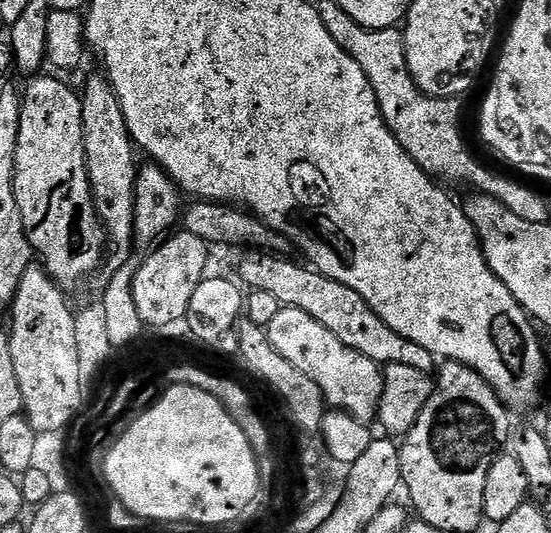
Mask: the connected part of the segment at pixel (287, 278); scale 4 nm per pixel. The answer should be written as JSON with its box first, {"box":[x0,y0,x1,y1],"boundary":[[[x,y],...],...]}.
{"box":[238,252,436,375],"boundary":[[[244,252],[238,262],[238,280],[248,290],[256,289],[273,295],[281,307],[305,311],[305,315],[317,319],[321,327],[333,331],[333,335],[337,335],[337,339],[341,339],[345,347],[365,355],[365,359],[369,359],[377,366],[386,367],[401,363],[404,367],[413,367],[416,371],[428,375],[436,372],[435,354],[425,351],[421,343],[413,343],[413,339],[397,335],[397,331],[393,331],[393,327],[389,327],[385,319],[376,315],[373,307],[369,307],[369,303],[365,303],[365,299],[361,299],[361,295],[353,291],[353,287],[345,287],[345,283],[329,279],[310,264],[298,265],[297,262],[290,261],[291,259],[290,256],[278,253]]]}

